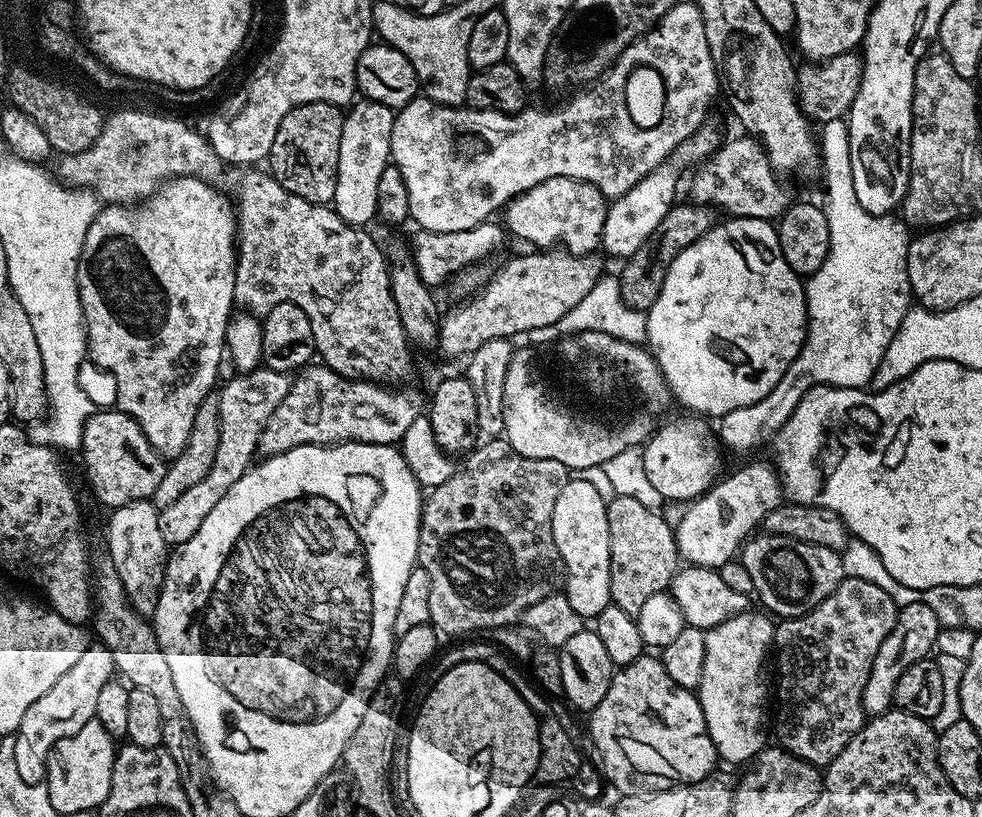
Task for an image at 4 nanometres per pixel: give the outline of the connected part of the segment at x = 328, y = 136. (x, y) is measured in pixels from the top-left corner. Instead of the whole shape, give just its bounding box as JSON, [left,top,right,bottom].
[268,102,343,205]

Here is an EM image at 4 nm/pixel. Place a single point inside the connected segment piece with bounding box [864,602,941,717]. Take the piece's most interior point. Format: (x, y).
(914, 636)

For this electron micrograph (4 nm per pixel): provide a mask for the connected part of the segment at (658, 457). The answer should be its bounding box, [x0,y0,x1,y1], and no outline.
[642,418,724,502]

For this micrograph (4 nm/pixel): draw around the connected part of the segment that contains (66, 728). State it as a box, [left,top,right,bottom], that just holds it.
[12,642,116,783]

